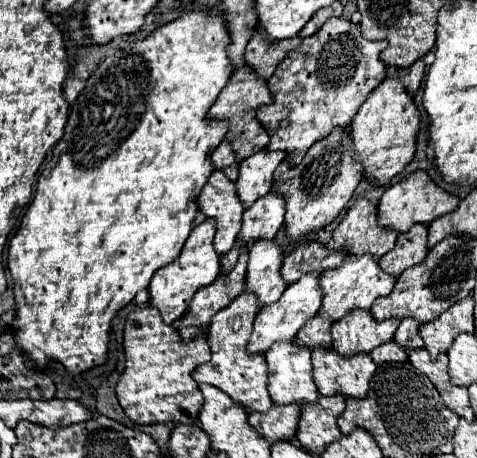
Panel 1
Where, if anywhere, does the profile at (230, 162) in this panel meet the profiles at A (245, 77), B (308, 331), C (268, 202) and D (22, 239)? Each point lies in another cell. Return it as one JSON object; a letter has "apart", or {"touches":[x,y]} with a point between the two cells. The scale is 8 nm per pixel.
{"A":{"touches":[232,149]},"B":"apart","C":"apart","D":{"touches":[212,153]}}

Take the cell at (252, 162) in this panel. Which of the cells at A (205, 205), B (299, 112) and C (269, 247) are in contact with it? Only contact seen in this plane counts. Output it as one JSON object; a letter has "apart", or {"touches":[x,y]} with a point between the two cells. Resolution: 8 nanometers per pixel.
{"A":{"touches":[238,196]},"B":{"touches":[277,149]},"C":"apart"}

